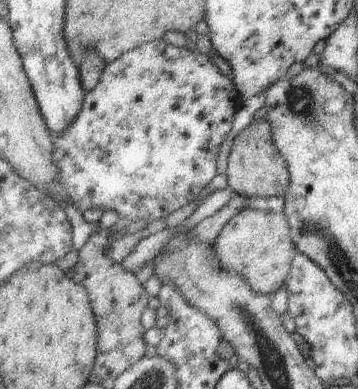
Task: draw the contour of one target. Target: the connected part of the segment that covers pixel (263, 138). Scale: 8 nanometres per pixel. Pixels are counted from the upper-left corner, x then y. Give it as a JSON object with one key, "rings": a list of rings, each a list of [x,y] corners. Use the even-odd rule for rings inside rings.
{"rings":[[[267,118],[253,119],[233,141],[228,165],[228,187],[244,197],[284,197],[291,182],[287,160],[276,147],[275,133]]]}

